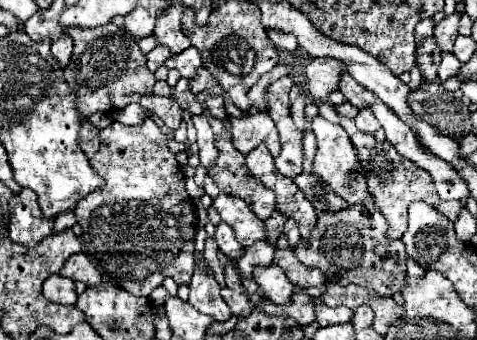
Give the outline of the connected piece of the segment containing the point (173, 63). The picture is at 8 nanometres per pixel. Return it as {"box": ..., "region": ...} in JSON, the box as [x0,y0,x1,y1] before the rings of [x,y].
{"box":[164,46,202,78],"region":[[[190,46],[184,52],[180,52],[176,56],[170,56],[164,64],[168,68],[176,68],[182,74],[182,78],[194,78],[196,68],[202,66],[202,58],[200,58],[200,52],[194,46]]]}

